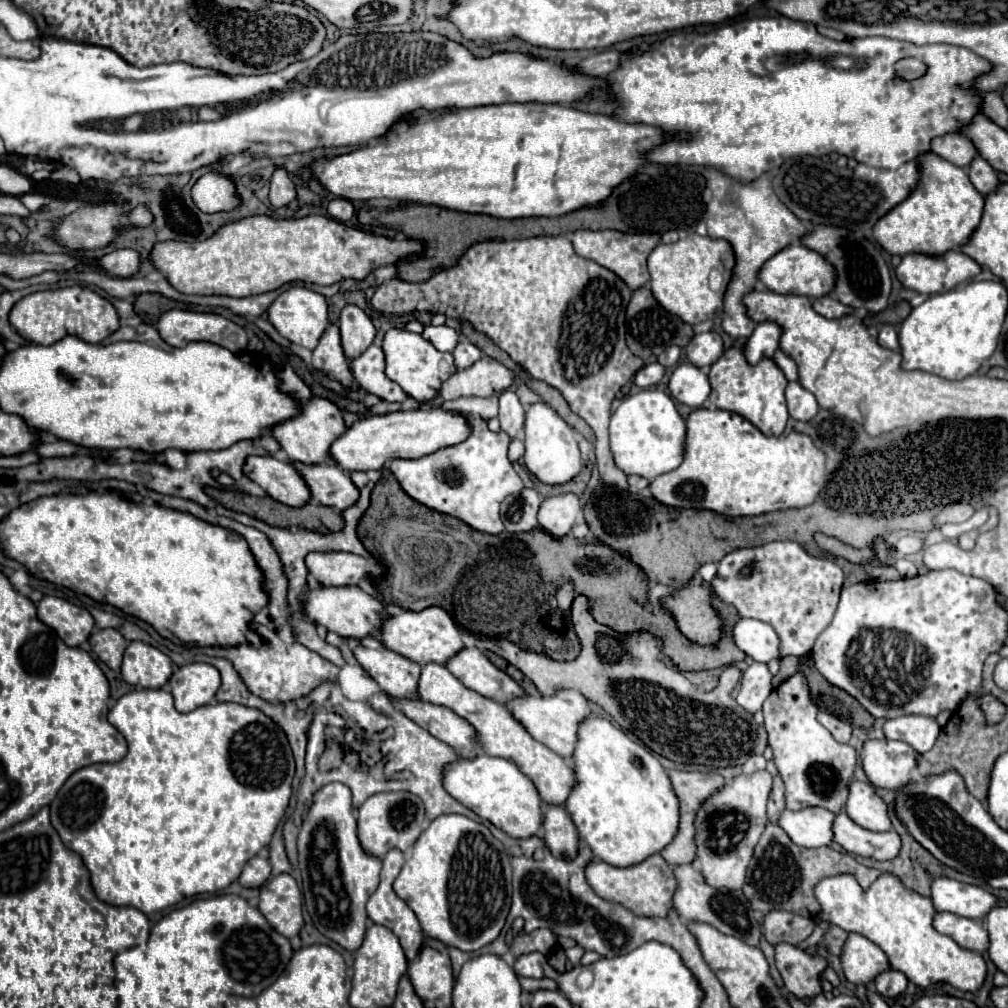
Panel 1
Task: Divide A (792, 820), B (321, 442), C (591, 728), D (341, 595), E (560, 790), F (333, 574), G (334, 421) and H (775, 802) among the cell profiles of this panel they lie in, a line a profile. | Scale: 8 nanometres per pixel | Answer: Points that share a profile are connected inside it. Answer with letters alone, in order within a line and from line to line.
A
B G
C
D
E
F
H

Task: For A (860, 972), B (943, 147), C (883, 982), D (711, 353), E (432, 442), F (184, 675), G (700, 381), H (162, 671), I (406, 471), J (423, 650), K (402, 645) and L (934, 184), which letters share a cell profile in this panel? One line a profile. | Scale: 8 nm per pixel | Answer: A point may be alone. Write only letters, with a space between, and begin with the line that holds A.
A
B
C
D
E
F
G
H
I
J K
L

